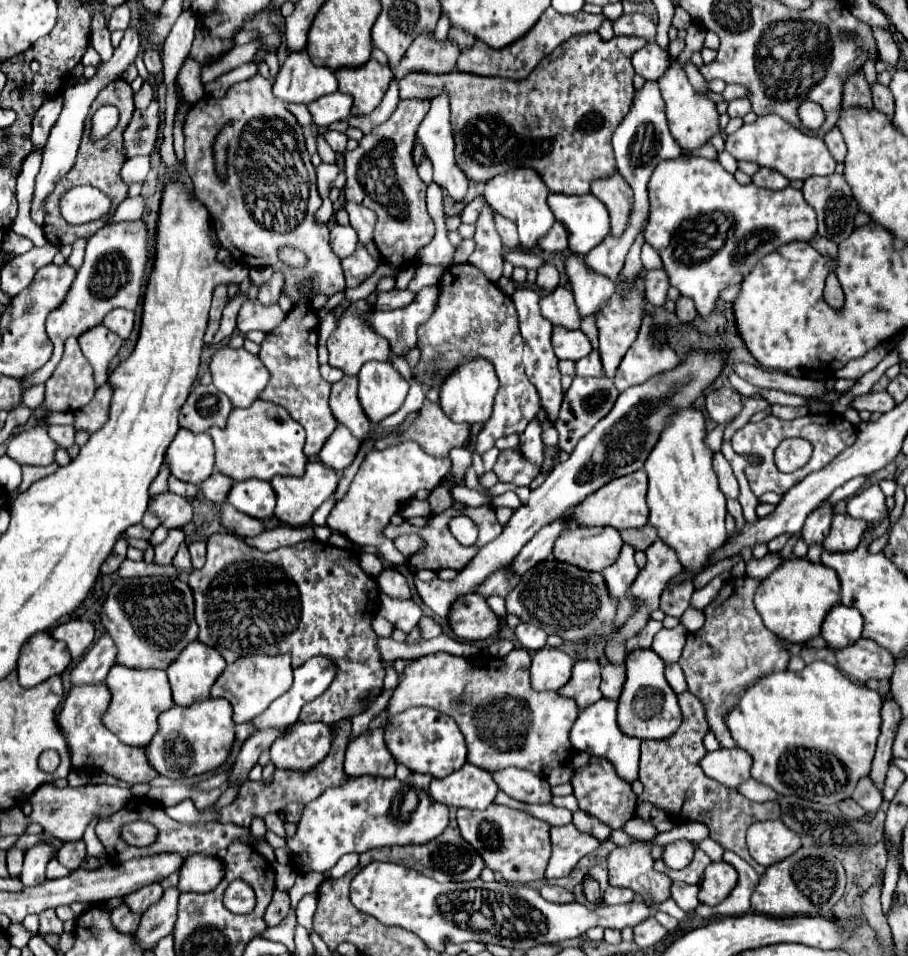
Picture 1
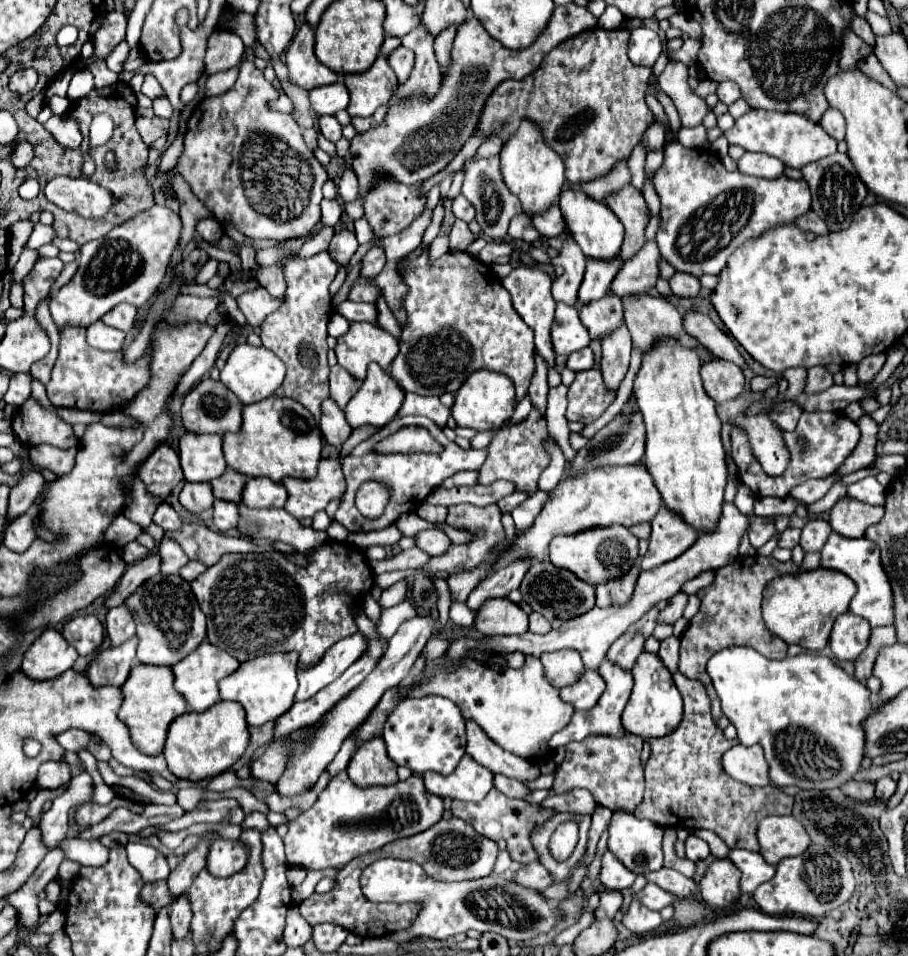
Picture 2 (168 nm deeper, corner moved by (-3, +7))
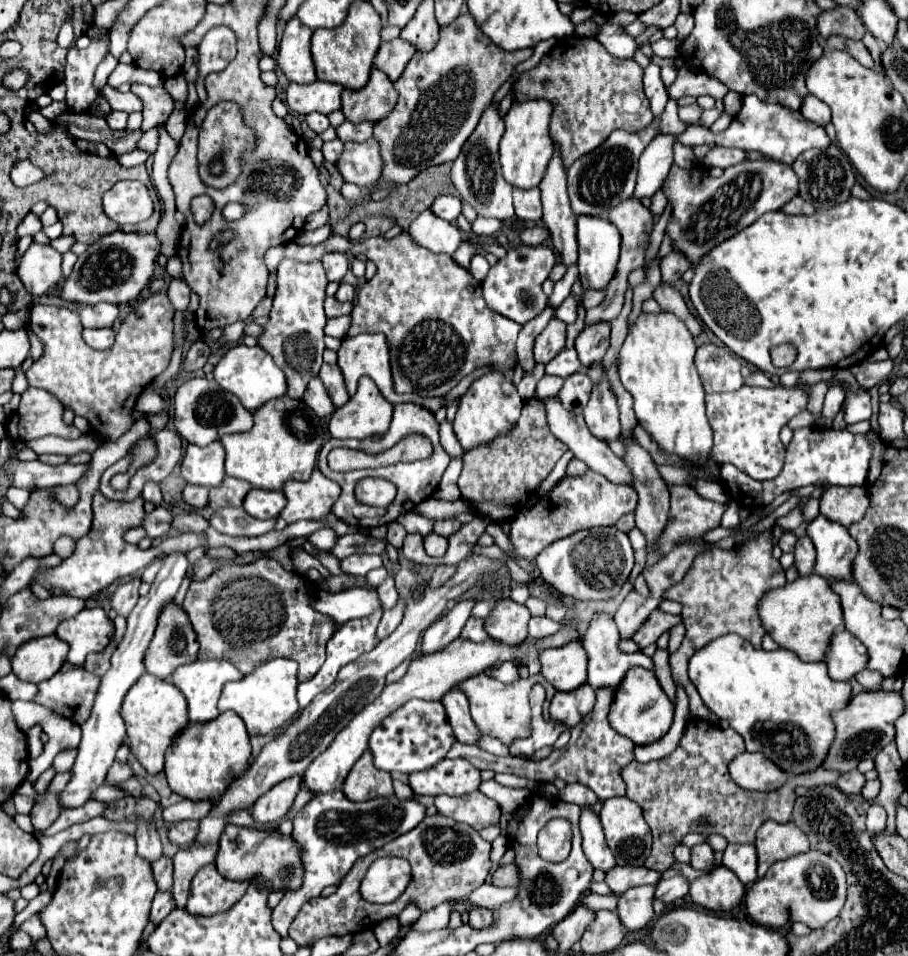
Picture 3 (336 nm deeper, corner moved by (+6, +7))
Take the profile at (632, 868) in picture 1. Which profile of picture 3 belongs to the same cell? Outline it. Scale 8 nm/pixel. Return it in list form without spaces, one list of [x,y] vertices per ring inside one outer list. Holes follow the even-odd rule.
[[[627,796],[609,798],[609,800],[603,800],[603,808],[601,808],[599,816],[601,816],[607,844],[613,852],[617,864],[619,866],[641,866],[647,860],[647,856],[651,854],[653,838],[651,838],[651,830],[649,830],[647,822],[643,820],[643,810],[639,808],[639,804],[635,804]]]

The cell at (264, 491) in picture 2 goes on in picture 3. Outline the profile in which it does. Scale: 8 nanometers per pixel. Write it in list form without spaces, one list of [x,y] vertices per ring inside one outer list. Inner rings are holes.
[[[253,488],[247,494],[243,508],[257,520],[269,520],[269,518],[277,518],[281,514],[281,510],[285,508],[285,504],[287,504],[287,500],[285,500],[283,492]]]

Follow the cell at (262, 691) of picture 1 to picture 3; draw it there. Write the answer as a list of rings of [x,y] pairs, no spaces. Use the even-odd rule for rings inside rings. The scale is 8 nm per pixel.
[[[287,658],[269,660],[267,664],[261,664],[251,674],[247,674],[243,680],[229,682],[223,688],[223,694],[219,698],[219,712],[227,710],[235,712],[237,716],[241,716],[251,736],[265,736],[289,724],[297,716],[299,712],[297,686],[299,686],[297,664],[293,660]]]

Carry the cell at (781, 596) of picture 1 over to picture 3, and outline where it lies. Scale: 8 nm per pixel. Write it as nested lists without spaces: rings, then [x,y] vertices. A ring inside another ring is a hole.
[[[819,574],[797,578],[783,588],[767,592],[759,604],[759,616],[763,620],[763,628],[781,648],[797,652],[805,662],[825,660],[831,636],[835,630],[839,630],[839,626],[843,626],[839,596],[835,596],[835,592],[829,588],[829,582]]]

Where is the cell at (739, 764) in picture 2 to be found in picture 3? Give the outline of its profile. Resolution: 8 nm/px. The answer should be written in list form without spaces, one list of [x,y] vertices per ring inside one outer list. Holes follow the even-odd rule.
[[[751,752],[733,758],[729,772],[733,780],[745,790],[771,792],[787,782],[787,772],[783,772],[777,764],[771,764],[771,760],[767,760],[765,756]]]

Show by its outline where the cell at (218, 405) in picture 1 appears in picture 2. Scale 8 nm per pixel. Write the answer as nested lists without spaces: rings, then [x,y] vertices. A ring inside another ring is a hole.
[[[202,378],[184,398],[182,422],[184,422],[186,430],[196,432],[196,434],[236,432],[236,430],[240,430],[240,424],[242,424],[242,416],[240,416],[242,406],[244,404],[222,382],[216,382],[212,378]]]

